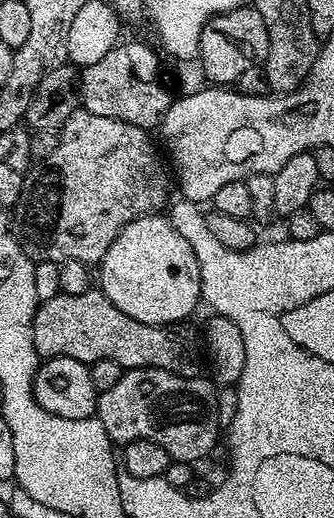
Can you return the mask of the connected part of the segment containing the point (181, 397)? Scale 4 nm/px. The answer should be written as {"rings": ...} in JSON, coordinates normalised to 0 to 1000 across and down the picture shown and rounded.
{"rings":[[[392,708],[365,714],[356,737],[335,751],[293,761],[284,805],[302,815],[308,828],[320,828],[341,857],[371,859],[419,847],[464,851],[464,859],[488,859],[488,867],[500,867],[509,888],[599,896],[596,890],[611,878],[635,875],[656,834],[647,797],[650,755],[641,741],[617,732],[518,724],[506,716],[461,708]]]}

